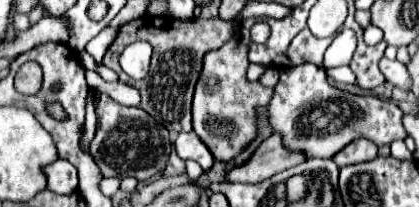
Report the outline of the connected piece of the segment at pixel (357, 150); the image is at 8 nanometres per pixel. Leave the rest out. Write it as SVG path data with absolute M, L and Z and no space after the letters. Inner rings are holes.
M359 138L351 144L347 144L347 148L339 150L333 160L335 164L341 168L341 166L349 166L349 164L359 164L359 162L369 162L377 156L377 146L367 140L367 138Z

